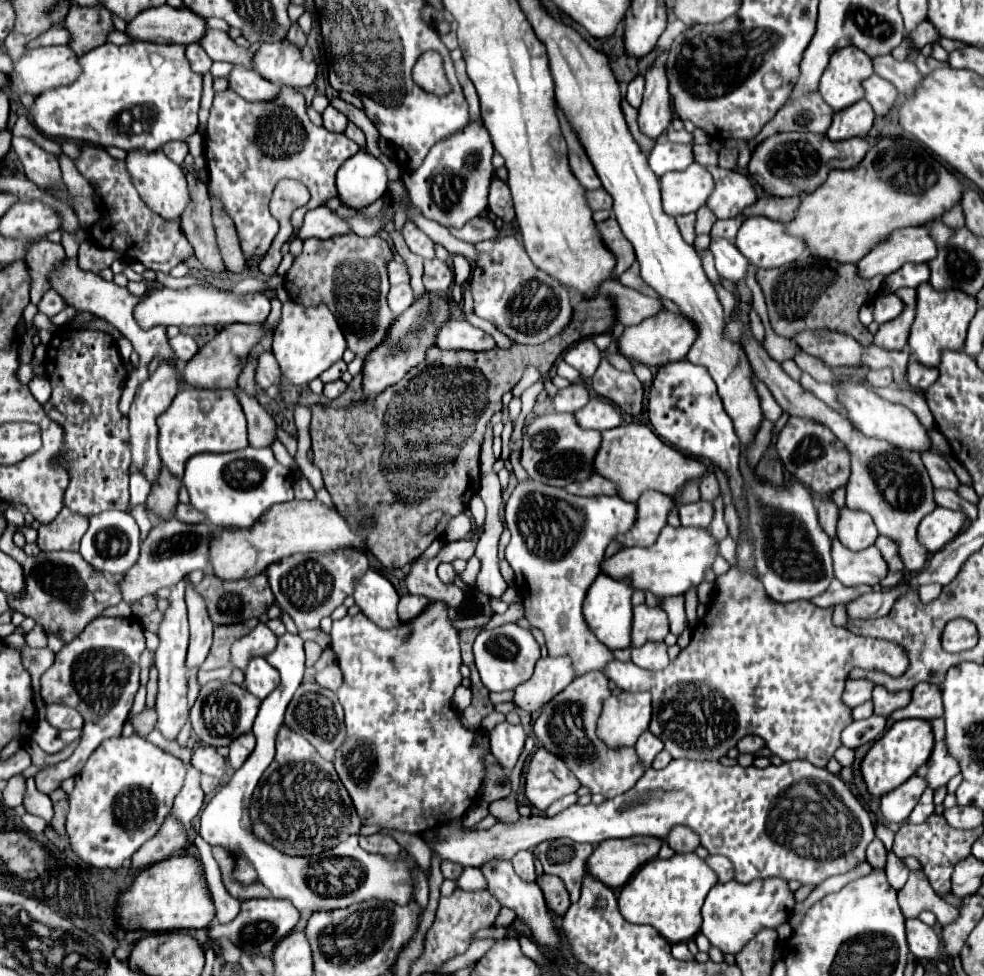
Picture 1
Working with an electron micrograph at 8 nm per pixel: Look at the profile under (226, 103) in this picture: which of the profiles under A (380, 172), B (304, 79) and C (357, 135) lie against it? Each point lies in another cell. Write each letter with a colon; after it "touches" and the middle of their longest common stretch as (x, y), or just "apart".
A: touches (338, 170)
B: touches (290, 87)
C: touches (352, 140)

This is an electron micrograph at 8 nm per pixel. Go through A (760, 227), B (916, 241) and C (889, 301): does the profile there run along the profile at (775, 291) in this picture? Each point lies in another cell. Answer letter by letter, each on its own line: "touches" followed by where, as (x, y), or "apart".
A: touches (784, 264)
B: touches (866, 277)
C: touches (876, 296)

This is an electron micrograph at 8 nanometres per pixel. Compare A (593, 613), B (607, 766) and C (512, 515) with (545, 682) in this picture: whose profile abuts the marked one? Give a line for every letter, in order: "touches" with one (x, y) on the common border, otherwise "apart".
A: apart
B: touches (559, 693)
C: touches (570, 659)

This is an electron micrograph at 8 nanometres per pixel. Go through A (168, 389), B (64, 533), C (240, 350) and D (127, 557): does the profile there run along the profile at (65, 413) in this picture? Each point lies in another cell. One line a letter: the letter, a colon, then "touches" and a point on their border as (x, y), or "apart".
A: touches (129, 439)
B: touches (76, 513)
C: apart
D: touches (108, 510)

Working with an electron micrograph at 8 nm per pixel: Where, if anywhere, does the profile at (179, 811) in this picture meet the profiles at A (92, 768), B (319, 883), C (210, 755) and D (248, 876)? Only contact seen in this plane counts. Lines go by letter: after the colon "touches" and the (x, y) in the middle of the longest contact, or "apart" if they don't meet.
A: touches (178, 790)
B: touches (201, 809)
C: touches (195, 768)
D: apart

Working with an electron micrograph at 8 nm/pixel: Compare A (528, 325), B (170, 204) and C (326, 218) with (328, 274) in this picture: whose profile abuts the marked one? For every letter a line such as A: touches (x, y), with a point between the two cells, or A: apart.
A: apart
B: apart
C: touches (328, 238)

